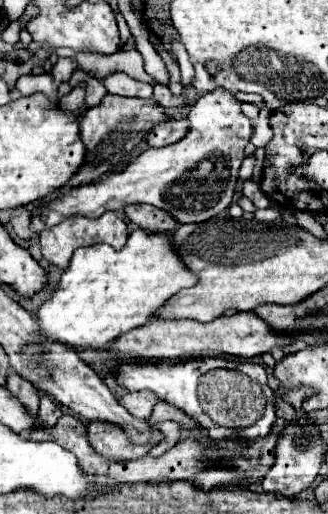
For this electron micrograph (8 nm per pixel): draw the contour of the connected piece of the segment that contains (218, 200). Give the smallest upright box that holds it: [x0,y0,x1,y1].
[30,89,252,233]

